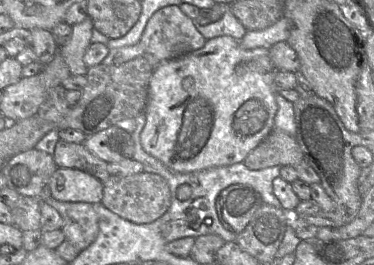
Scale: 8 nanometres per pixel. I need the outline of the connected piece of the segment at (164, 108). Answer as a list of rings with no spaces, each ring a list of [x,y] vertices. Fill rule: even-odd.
[[[230,36],[208,39],[205,45],[198,50],[175,59],[159,62],[154,67],[149,83],[148,100],[144,111],[146,122],[140,134],[143,149],[168,168],[183,173],[243,162],[245,157],[274,129],[274,117],[277,112],[274,77],[277,71],[270,59],[269,48],[244,49],[241,47],[239,40]]]

